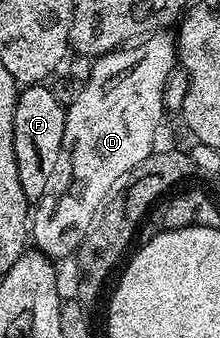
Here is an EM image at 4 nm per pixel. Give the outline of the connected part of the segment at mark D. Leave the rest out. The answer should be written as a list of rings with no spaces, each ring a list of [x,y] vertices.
[[[154,33],[137,45],[97,56],[91,65],[91,75],[77,88],[73,101],[66,107],[62,145],[68,149],[74,180],[58,200],[51,197],[37,200],[28,227],[33,246],[49,259],[61,261],[77,252],[112,185],[155,150],[154,138],[166,111],[166,82],[176,68],[176,39],[173,34],[166,34],[170,33]]]

